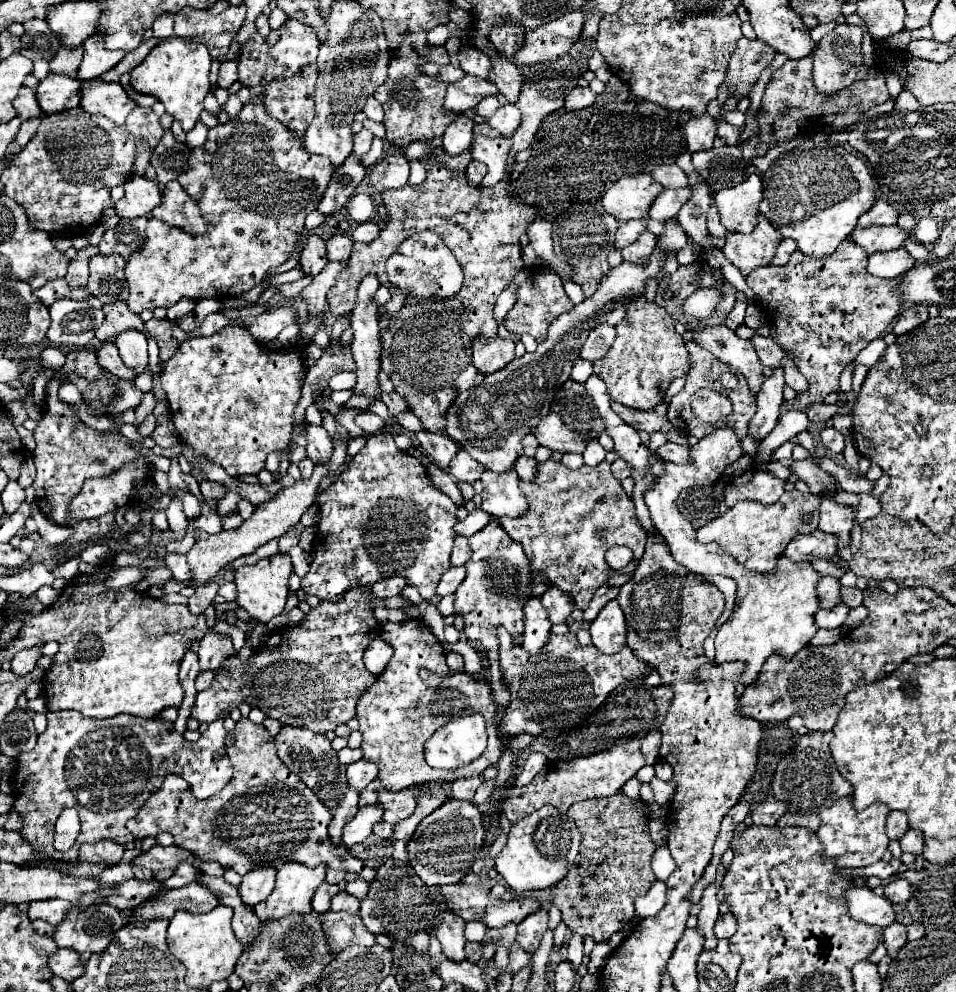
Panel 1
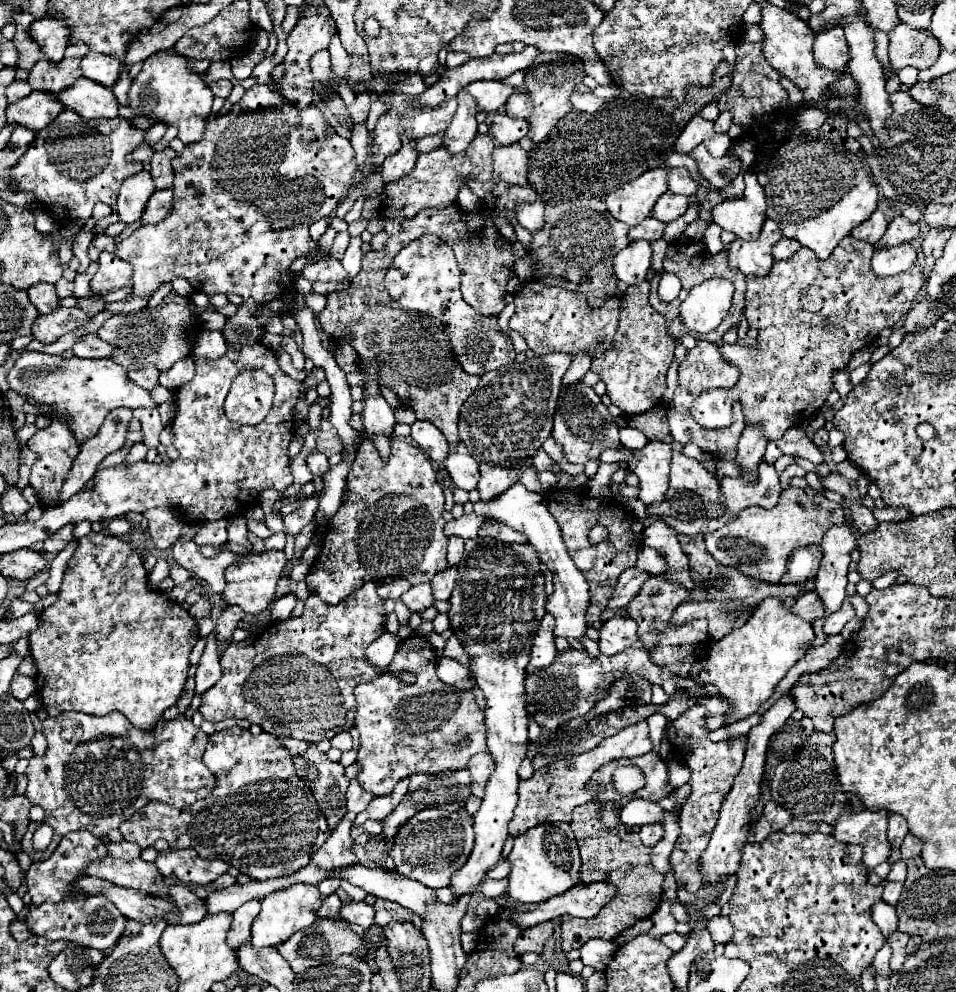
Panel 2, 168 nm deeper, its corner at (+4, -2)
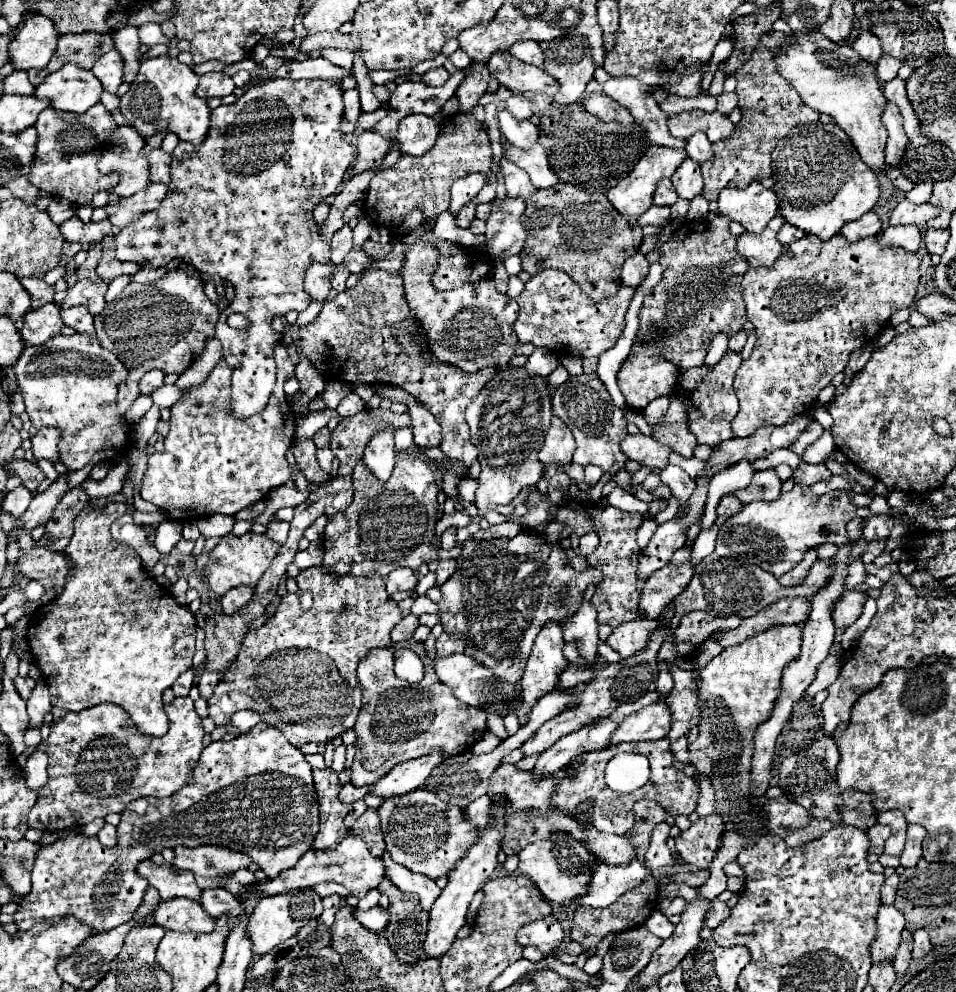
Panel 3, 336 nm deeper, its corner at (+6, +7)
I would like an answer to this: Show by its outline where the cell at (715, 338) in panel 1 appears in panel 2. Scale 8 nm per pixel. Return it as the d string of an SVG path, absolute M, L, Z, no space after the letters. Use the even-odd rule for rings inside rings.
M848 235L832 251L830 259L820 261L810 249L802 247L786 261L774 261L772 271L766 277L746 275L746 319L758 329L758 347L730 345L724 341L716 343L722 357L740 369L742 385L734 385L730 391L724 391L722 397L698 397L690 407L694 421L706 429L728 427L734 401L742 403L746 423L762 425L768 441L776 441L786 429L810 421L814 411L824 405L828 393L834 389L832 375L846 367L852 353L866 347L866 343L872 345L884 327L894 327L898 319L910 311L914 297L924 285L924 273L918 265L894 277L876 277L870 269L870 257L872 245Z

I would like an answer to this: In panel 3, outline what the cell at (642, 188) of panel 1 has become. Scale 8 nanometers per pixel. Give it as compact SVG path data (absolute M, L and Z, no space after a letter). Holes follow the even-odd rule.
M650 146L644 156L640 158L640 162L634 166L634 170L622 178L618 182L618 186L610 188L608 190L608 200L612 202L612 206L622 214L622 216L642 216L650 206L652 206L652 194L654 194L654 188L656 188L656 182L660 178L670 178L676 168L688 158L686 150L684 148L666 148L666 146Z

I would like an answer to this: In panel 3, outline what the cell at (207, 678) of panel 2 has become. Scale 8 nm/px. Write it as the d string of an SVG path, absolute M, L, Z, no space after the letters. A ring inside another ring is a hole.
M204 672L202 676L200 676L200 680L198 680L198 690L200 690L200 696L202 698L210 698L212 696L212 692L214 692L214 688L216 688L216 684L222 680L222 674L216 674L216 672Z

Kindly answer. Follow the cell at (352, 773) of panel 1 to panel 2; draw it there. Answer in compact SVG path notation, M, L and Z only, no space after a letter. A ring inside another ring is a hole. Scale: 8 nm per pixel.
M352 779L350 785L348 785L348 791L346 791L346 807L348 807L348 813L350 815L358 815L360 811L366 809L366 805L372 801L372 793L364 791L358 783L358 779Z

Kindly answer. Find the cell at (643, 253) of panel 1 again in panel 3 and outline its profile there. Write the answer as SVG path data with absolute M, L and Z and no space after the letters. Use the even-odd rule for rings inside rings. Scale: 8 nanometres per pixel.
M640 252L634 254L634 256L628 258L628 262L624 262L624 266L622 266L622 284L636 290L636 288L644 282L648 270L650 270L650 262L646 260L646 256L640 254Z

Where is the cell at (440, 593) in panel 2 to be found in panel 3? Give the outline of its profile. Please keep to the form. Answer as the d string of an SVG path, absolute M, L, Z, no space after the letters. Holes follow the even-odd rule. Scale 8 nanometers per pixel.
M455 559L440 560L438 564L438 570L436 570L436 576L438 576L436 584L442 584L442 582L446 582L446 580L448 580L448 578L454 574L454 570L456 570Z

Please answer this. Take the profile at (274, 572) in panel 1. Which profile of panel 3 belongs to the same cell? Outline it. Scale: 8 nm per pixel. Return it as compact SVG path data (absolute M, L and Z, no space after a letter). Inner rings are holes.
M246 532L242 536L228 534L210 552L210 560L202 570L202 578L208 584L208 588L218 596L226 594L230 588L236 588L242 584L256 586L278 550L280 550L280 544L270 540L266 534L254 534L254 532Z

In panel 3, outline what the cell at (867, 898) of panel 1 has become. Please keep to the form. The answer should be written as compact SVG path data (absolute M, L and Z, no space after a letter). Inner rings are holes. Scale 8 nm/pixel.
M880 906L876 916L876 938L870 944L872 962L888 964L894 960L904 924L904 916L894 906Z

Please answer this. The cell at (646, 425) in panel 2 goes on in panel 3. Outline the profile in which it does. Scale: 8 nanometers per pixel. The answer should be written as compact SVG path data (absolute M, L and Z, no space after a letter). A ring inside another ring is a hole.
M670 394L670 408L660 424L654 426L654 438L668 444L674 452L684 458L692 458L696 448L696 436L688 428L688 412L675 394Z

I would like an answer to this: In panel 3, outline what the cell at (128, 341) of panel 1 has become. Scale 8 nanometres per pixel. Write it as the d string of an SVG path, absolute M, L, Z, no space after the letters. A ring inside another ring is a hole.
M152 370L148 372L142 380L140 380L140 392L142 394L152 394L156 388L160 388L164 384L164 372L160 370Z

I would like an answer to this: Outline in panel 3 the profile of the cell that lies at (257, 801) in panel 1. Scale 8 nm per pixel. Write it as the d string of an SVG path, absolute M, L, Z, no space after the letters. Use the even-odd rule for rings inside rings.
M258 722L250 734L242 734L230 742L218 740L208 744L194 766L192 782L184 784L182 790L172 794L172 798L142 798L140 802L132 802L132 806L122 812L116 846L104 848L96 836L86 834L66 836L54 844L42 846L32 870L32 892L20 900L14 922L20 930L28 930L38 922L56 922L56 918L72 914L94 930L108 932L124 922L130 922L134 912L140 908L148 882L136 872L136 864L152 854L176 846L228 846L248 854L252 862L268 874L268 878L276 878L282 870L294 868L296 862L310 850L312 838L318 834L318 826L318 800L310 764L304 760L300 750L288 744L280 730L268 726L266 722Z

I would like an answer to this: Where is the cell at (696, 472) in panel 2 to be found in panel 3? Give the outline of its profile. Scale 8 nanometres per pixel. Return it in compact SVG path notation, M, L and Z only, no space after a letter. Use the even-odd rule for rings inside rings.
M734 494L724 496L724 500L718 506L718 516L726 516L726 518L734 516L736 512L740 512L740 508L742 508L742 502Z

